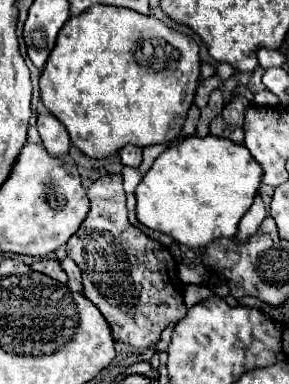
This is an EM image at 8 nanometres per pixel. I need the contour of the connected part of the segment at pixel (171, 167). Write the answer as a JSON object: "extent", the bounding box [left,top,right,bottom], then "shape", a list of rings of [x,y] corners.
{"extent":[136,136,264,248],"shape":[[[188,136],[164,150],[136,188],[138,222],[172,236],[190,248],[206,248],[218,238],[232,238],[238,220],[250,210],[264,170],[248,148],[218,136]]]}

